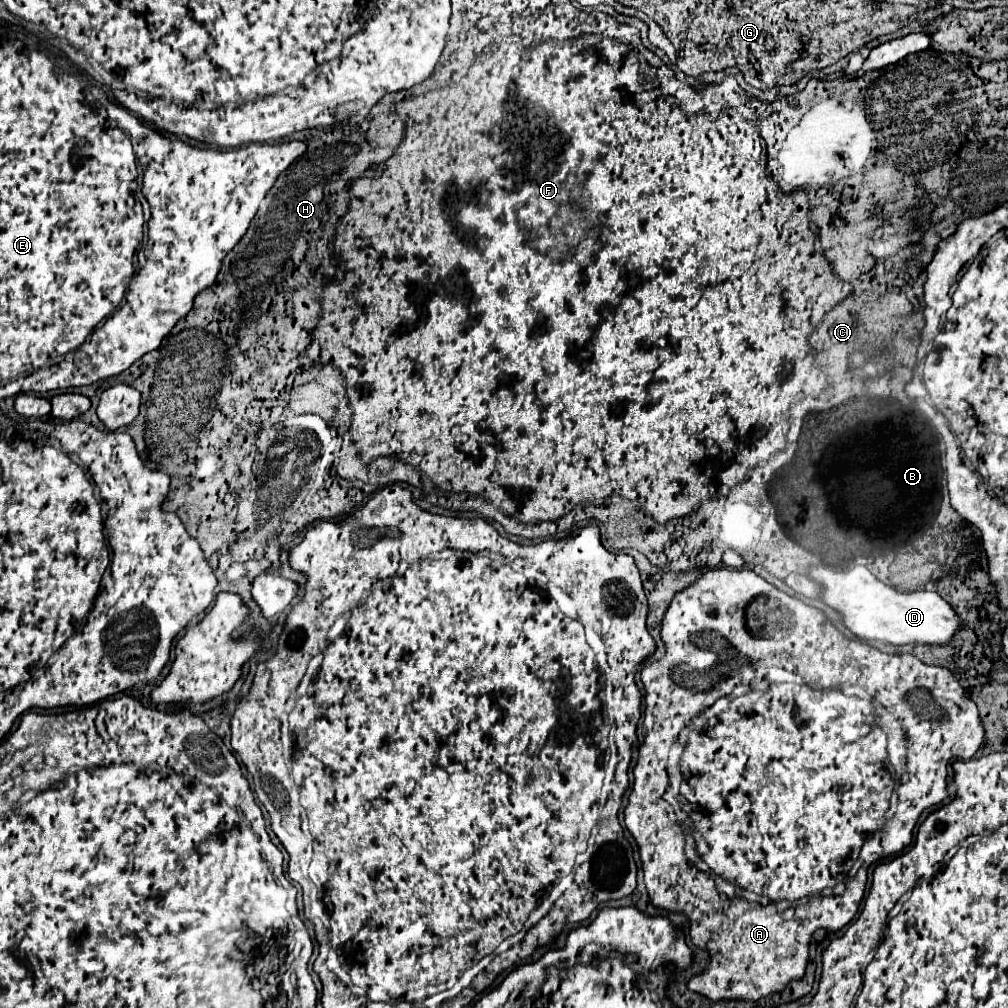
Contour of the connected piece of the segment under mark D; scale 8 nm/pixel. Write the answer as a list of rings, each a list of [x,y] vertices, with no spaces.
[[[810,567],[808,575],[822,583],[822,601],[836,609],[844,617],[846,627],[864,641],[884,641],[890,645],[948,645],[960,631],[960,615],[936,591],[900,593],[876,579],[866,567],[854,567],[850,571]]]

